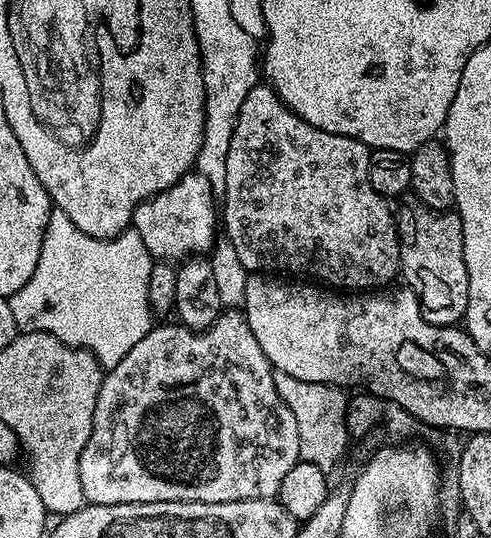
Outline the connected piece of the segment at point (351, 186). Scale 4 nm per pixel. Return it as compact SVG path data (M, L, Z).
M257 85L249 89L249 97L241 105L241 113L237 113L237 129L233 129L233 142L229 144L229 158L225 164L225 189L221 193L221 227L225 237L237 249L237 257L241 257L241 265L245 265L248 273L283 273L288 271L291 277L307 277L326 285L331 289L346 289L351 293L359 293L364 289L379 289L391 278L400 274L399 265L399 228L396 216L389 206L388 200L376 193L373 185L369 185L369 161L372 148L365 146L353 137L341 137L337 133L325 133L325 129L317 129L309 125L297 113L293 113L281 101L281 97L269 85Z

